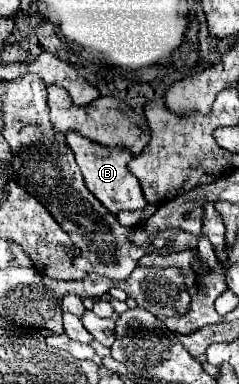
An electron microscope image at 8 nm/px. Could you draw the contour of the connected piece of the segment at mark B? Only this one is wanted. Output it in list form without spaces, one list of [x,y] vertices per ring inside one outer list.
[[[66,132],[66,142],[72,148],[76,156],[76,164],[80,166],[88,190],[114,214],[122,210],[142,210],[146,206],[142,188],[134,174],[128,170],[128,162],[132,158],[132,152],[128,148],[104,148],[102,144],[94,140],[86,140],[80,132]]]

